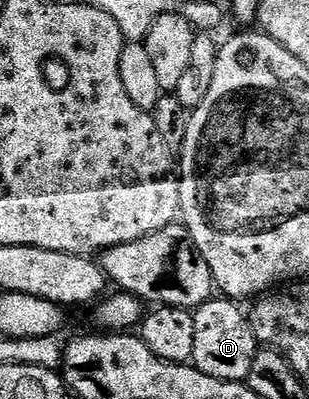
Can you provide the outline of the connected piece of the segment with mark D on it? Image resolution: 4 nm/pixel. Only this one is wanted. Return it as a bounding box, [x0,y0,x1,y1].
[191,298,258,381]

